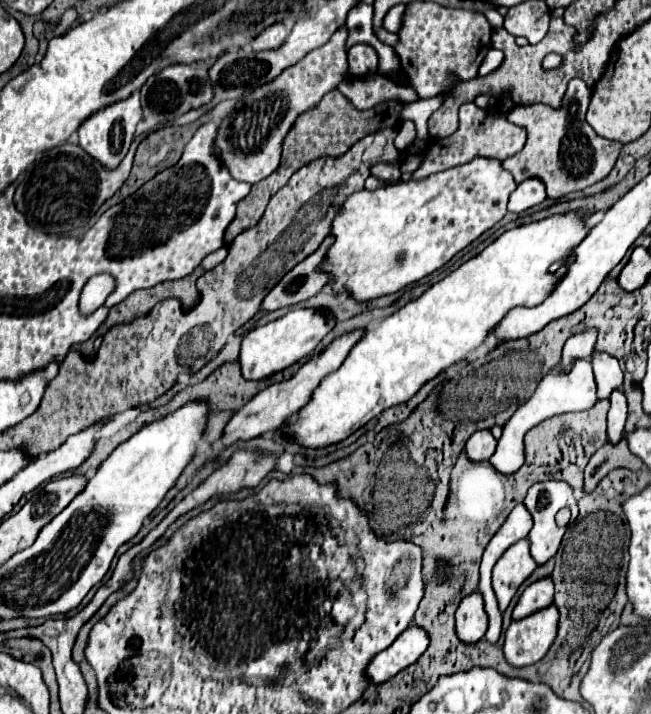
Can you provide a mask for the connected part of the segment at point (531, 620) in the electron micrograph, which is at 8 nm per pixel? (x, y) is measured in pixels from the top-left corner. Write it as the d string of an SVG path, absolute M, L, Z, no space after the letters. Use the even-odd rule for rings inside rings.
M550 604L534 614L514 620L506 630L504 654L512 666L530 666L546 656L558 634L560 612Z

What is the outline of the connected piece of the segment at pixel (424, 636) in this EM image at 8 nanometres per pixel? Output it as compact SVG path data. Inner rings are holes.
M408 626L396 640L392 646L388 646L384 652L376 654L372 658L372 664L368 666L368 674L370 680L374 684L386 682L392 676L396 676L400 670L408 668L410 664L414 664L430 646L430 638L428 632L422 626Z

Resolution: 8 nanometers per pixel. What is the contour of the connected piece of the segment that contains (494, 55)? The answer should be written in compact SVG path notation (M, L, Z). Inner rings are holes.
M490 48L488 50L488 54L486 54L486 58L484 58L484 62L482 62L482 66L480 66L480 72L478 74L490 74L492 70L496 70L498 66L500 66L500 62L502 62L502 58L504 58L504 54L500 52L500 50L496 50L496 48Z

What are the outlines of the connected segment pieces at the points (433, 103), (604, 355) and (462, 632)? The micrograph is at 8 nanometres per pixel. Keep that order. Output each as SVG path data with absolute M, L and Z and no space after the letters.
M442 96L436 98L418 98L416 102L406 102L402 104L402 120L412 120L418 130L418 140L428 138L428 118L432 116L434 110L438 110L442 104Z
M594 350L590 356L590 364L594 368L600 400L608 398L614 388L622 386L622 368L620 368L620 362L612 354L604 350Z
M478 592L462 598L456 610L456 634L462 642L478 642L484 638L488 628L488 616L484 610L484 600Z

